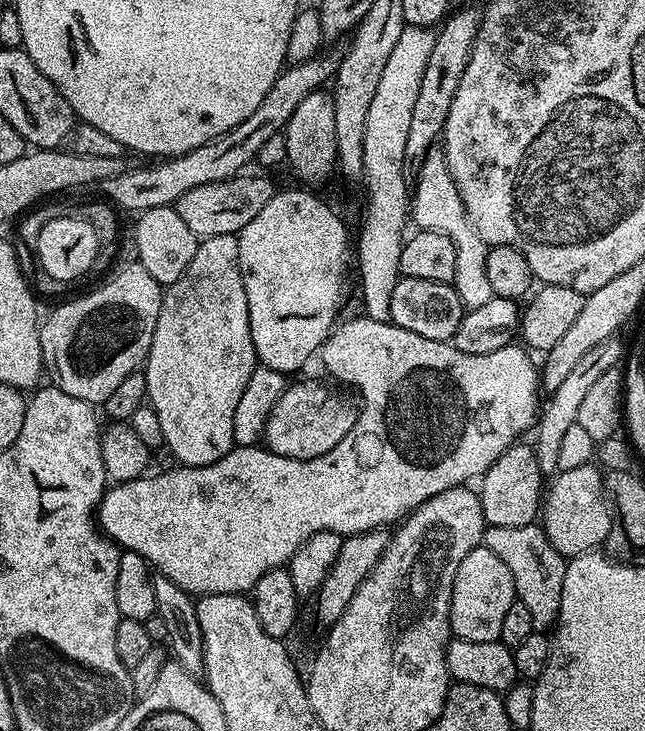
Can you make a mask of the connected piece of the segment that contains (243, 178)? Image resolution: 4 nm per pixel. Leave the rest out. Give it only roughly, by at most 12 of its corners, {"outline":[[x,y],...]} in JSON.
{"outline":[[231,176],[175,202],[198,238],[236,236],[278,188]]}

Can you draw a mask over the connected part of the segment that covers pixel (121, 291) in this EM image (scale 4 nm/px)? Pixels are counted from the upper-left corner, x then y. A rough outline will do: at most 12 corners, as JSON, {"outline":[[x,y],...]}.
{"outline":[[138,262],[40,324],[55,387],[103,406],[143,365],[162,285]]}

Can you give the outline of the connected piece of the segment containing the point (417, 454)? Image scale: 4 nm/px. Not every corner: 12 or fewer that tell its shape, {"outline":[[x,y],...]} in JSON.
{"outline":[[387,319],[318,353],[326,454],[236,446],[113,483],[98,527],[193,597],[403,521],[531,433],[513,342]]}

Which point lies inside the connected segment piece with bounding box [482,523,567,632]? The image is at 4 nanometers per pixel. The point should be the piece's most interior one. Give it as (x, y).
(538, 570)

